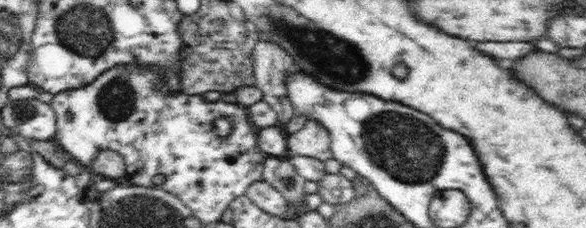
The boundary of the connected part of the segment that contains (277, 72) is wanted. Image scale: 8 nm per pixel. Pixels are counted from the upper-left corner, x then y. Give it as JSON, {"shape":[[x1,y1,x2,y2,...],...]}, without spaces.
{"shape":[[258,41,252,51,254,63,254,85,262,90,262,100,274,110,278,125,284,130,289,120,295,117,284,80,293,70,291,56,273,42]]}

